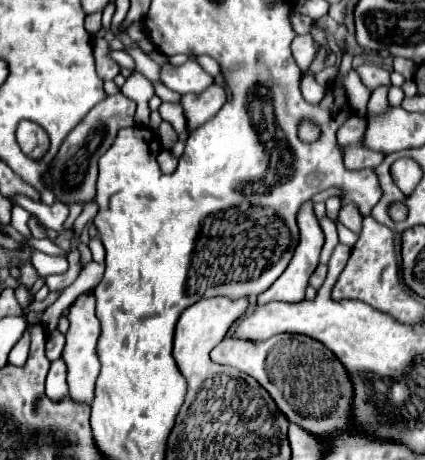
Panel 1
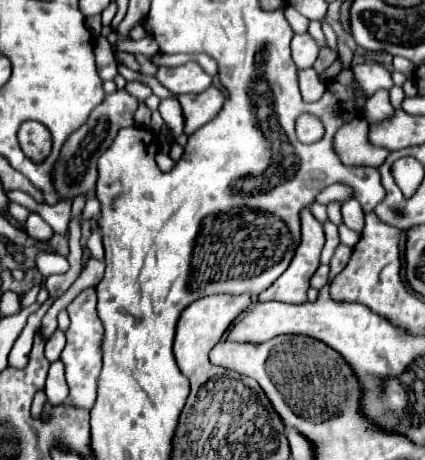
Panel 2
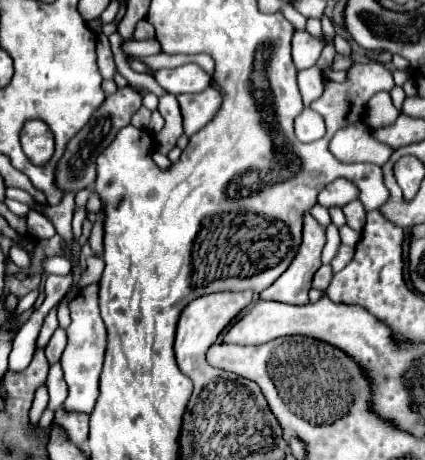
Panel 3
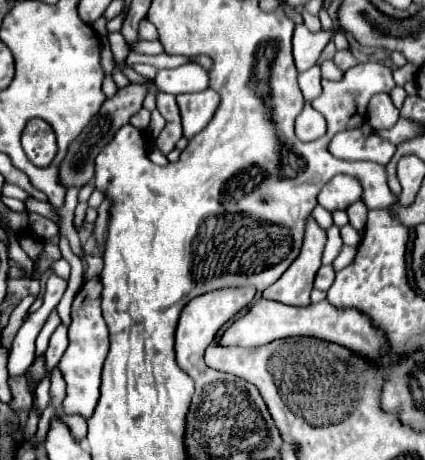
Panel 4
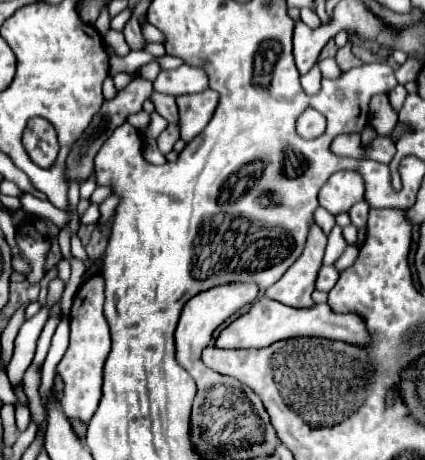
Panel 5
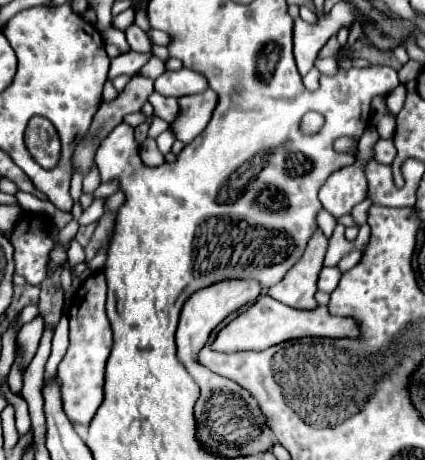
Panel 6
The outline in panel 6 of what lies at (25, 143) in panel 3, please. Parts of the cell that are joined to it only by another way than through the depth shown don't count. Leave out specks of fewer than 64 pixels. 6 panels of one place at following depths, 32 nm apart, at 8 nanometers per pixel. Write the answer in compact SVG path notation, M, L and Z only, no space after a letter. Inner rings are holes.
M32 118L28 122L26 146L42 168L54 168L58 164L61 152L60 138L56 128L46 118Z

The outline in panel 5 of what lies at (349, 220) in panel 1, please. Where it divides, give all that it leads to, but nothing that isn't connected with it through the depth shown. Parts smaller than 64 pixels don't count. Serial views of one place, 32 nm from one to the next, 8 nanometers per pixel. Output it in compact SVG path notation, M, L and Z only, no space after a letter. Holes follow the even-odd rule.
M362 200L362 202L358 202L358 204L354 204L352 208L350 208L350 218L352 218L352 224L356 226L356 228L362 228L362 226L366 226L366 218L368 218L368 212L370 210L370 204L366 202L366 200Z

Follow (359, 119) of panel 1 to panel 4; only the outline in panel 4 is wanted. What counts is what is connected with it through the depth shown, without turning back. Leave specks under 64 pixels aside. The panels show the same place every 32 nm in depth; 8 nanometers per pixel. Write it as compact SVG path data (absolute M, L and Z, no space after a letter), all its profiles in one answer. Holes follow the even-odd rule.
M346 130L332 138L330 152L342 160L372 160L378 164L388 164L396 152L396 146L378 134L364 136L362 130Z

